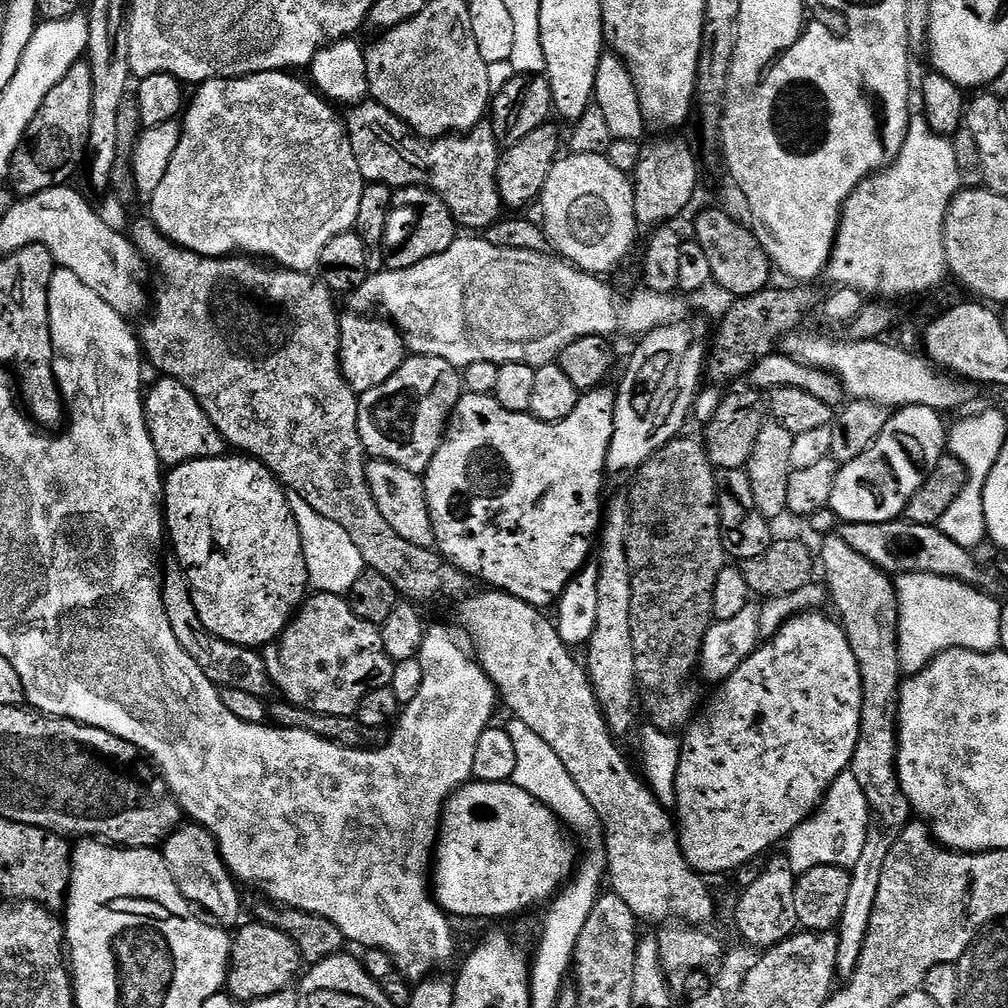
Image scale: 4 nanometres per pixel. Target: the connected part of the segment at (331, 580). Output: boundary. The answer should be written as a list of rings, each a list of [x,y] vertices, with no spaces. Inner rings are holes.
[[[288,492],[288,505],[298,522],[298,534],[302,538],[302,550],[306,558],[311,591],[344,596],[366,570],[362,554],[358,554],[358,546],[354,546],[350,534],[346,534],[346,530],[342,530],[338,522],[322,518],[322,514],[318,514],[318,510],[314,510],[314,506],[310,506],[306,498],[302,498],[302,494]]]

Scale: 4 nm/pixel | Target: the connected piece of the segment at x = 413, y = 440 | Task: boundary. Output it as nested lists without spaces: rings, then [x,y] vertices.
[[[409,355],[405,359],[404,365],[398,370],[398,374],[386,378],[386,382],[382,382],[382,386],[374,386],[374,390],[359,393],[358,434],[362,434],[365,453],[377,460],[389,460],[414,474],[423,476],[427,472],[434,454],[440,449],[441,439],[461,395],[461,373],[453,364],[446,362],[446,358]]]

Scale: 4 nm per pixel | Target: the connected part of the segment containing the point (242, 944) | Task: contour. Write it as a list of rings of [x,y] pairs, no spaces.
[[[241,923],[238,928],[240,933],[235,933],[232,942],[232,963],[228,965],[226,988],[237,1002],[251,1002],[278,994],[284,988],[293,987],[302,972],[300,948],[290,934],[269,924],[251,923]]]

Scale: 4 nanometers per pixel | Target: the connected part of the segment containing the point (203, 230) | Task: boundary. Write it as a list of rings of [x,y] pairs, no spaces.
[[[287,71],[263,72],[257,76],[242,76],[234,80],[205,80],[195,89],[196,97],[193,100],[191,97],[182,116],[180,141],[178,150],[174,150],[174,158],[170,158],[170,170],[166,170],[166,178],[162,178],[158,190],[154,190],[150,198],[150,219],[167,240],[173,240],[178,247],[199,256],[247,254],[249,257],[263,258],[273,265],[295,272],[312,272],[320,263],[322,250],[326,250],[326,242],[330,242],[330,238],[338,234],[355,229],[358,205],[362,202],[362,190],[366,181],[358,170],[356,155],[352,152],[352,143],[348,141],[345,125],[336,121],[336,116],[332,113],[333,105],[325,100],[315,87],[307,83],[304,85],[292,76],[295,75]]]

